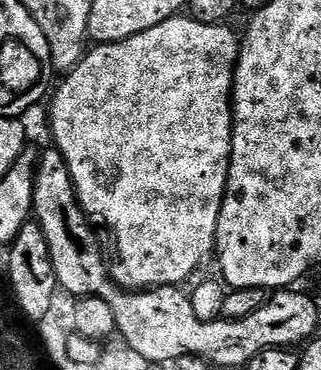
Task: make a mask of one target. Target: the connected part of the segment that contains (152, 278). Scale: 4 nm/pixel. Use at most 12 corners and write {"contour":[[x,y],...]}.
{"contour":[[176,17],[50,96],[124,289],[215,250],[238,34]]}

